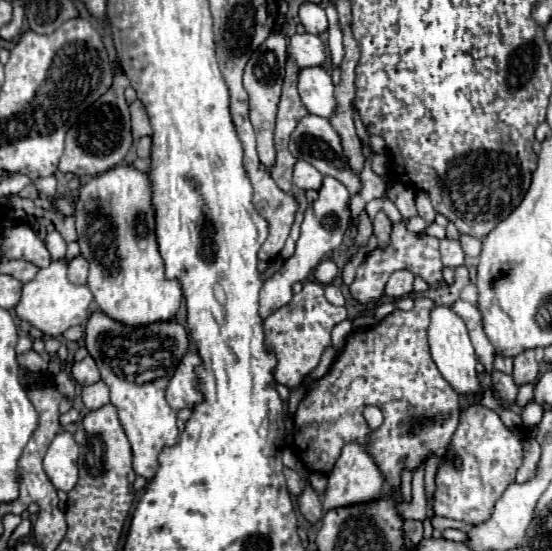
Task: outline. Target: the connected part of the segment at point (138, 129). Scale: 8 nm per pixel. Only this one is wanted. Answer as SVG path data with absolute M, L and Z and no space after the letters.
M140 100L130 104L130 114L132 114L132 136L134 136L134 142L140 140L142 136L150 136L148 114L146 114L146 110L144 110Z

